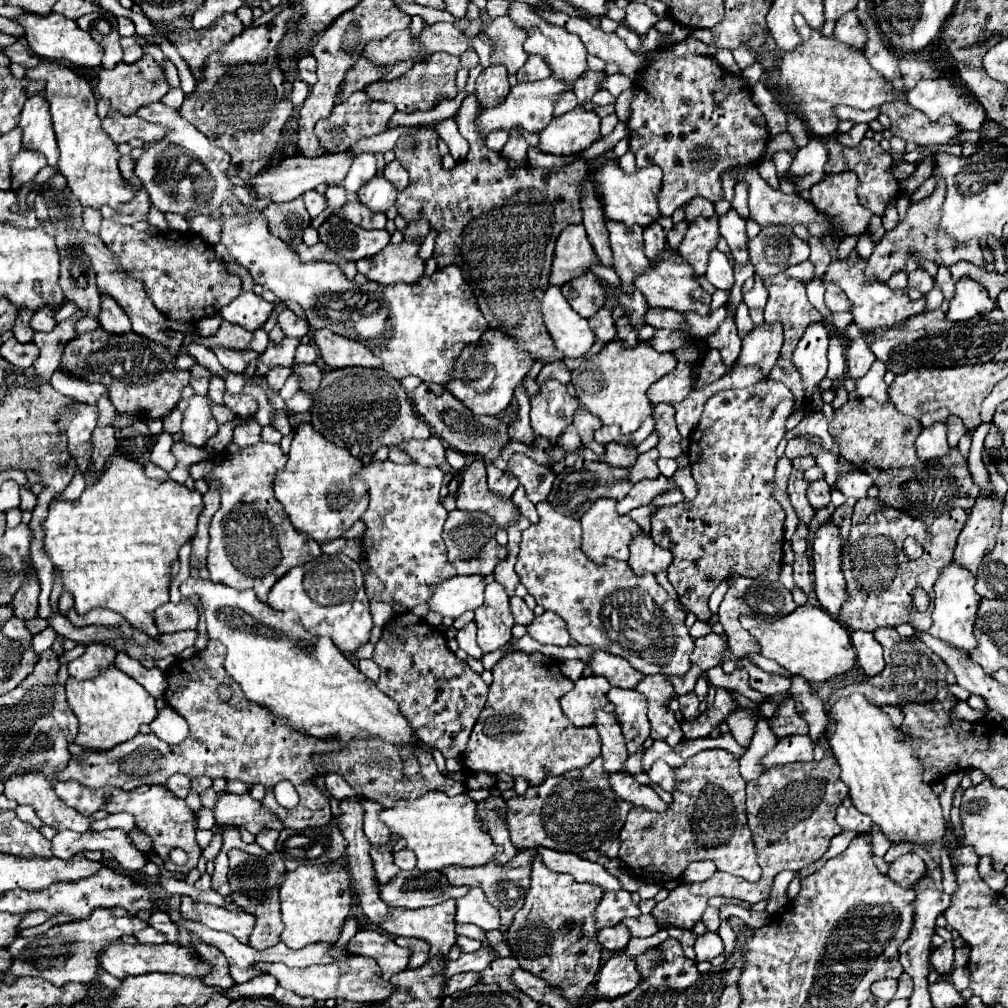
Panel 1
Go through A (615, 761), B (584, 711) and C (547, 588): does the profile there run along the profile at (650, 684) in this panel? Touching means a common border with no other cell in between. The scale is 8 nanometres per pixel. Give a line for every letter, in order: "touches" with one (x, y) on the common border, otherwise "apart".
A: apart
B: apart
C: touches (657, 674)

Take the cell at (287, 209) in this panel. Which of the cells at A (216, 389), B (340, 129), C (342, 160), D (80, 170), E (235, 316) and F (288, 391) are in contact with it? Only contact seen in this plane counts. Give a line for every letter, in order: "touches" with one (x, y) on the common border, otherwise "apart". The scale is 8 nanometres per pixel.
A: apart
B: apart
C: touches (286, 201)
D: apart
E: apart
F: apart

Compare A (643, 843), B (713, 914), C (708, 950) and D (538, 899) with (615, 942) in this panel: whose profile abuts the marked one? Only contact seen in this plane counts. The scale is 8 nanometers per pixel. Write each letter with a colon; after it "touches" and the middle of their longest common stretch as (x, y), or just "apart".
A: apart
B: apart
C: apart
D: touches (599, 942)

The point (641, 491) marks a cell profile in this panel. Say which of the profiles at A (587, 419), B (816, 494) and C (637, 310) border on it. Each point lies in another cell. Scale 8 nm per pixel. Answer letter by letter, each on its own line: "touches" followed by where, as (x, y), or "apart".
A: apart
B: apart
C: apart

